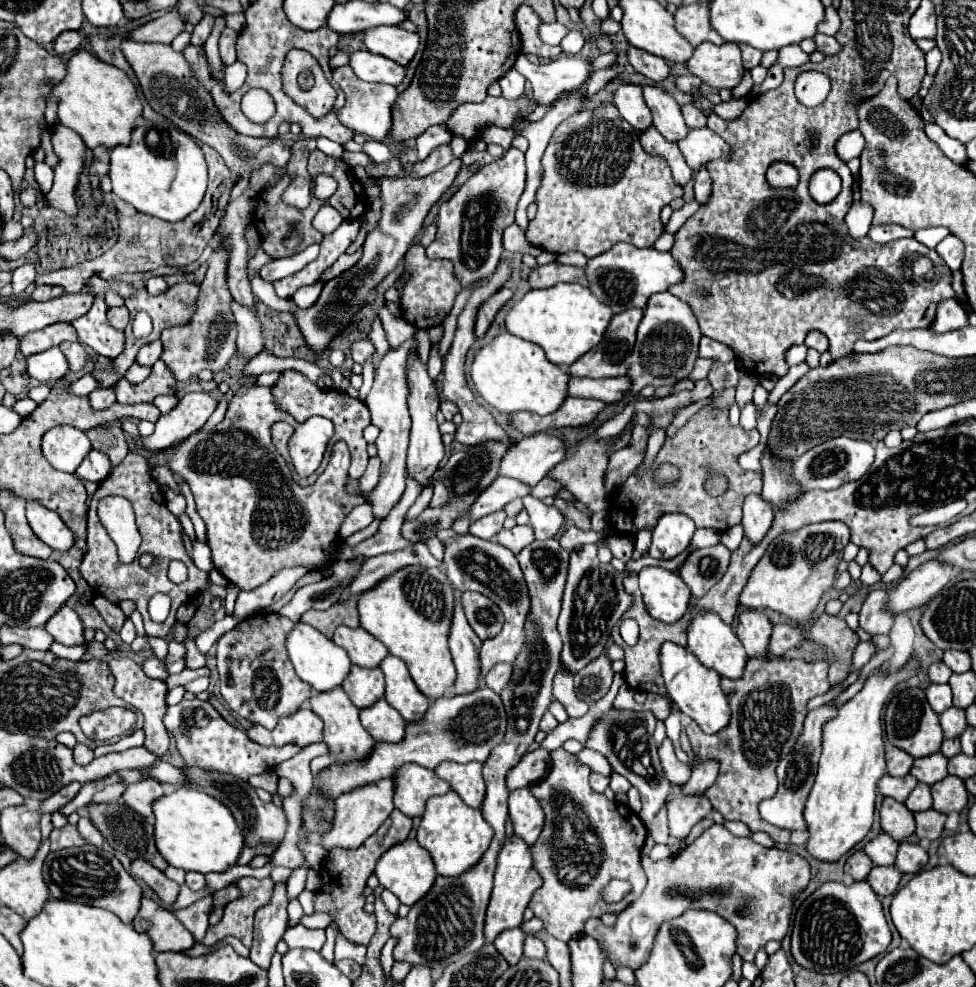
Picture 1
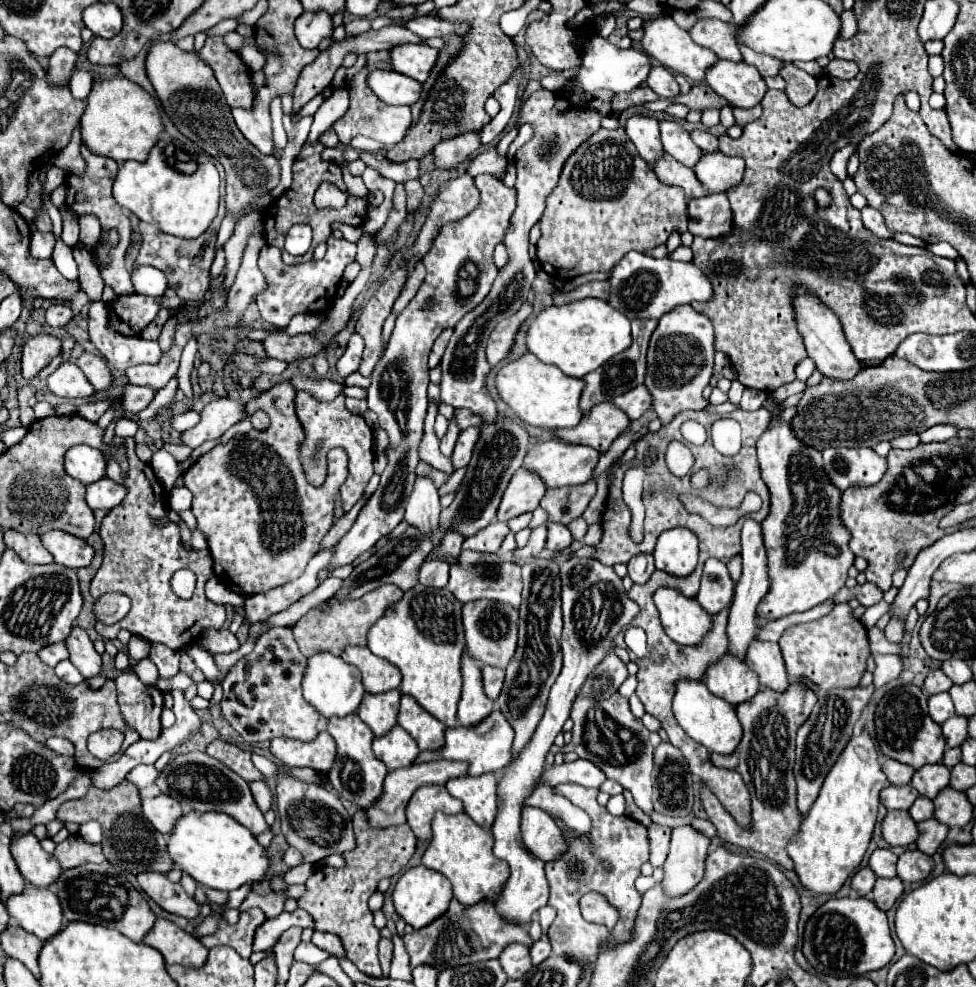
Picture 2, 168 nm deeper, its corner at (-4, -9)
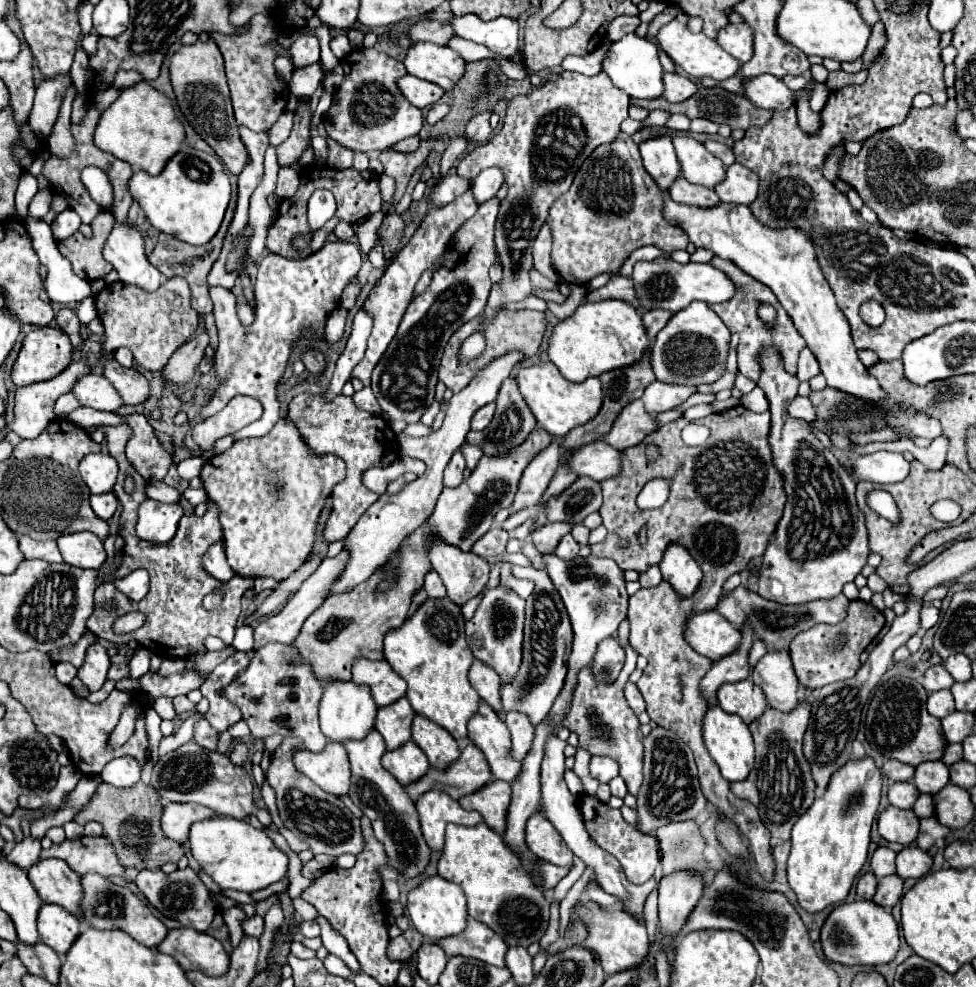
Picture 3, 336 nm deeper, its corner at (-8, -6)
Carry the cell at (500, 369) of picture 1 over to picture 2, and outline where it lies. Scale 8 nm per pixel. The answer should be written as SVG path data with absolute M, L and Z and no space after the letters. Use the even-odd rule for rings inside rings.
M526 353L518 361L506 363L496 375L496 387L500 397L514 409L514 415L526 425L542 427L548 431L576 427L582 419L580 395L584 391L584 381L564 375L558 367L542 363L536 355Z

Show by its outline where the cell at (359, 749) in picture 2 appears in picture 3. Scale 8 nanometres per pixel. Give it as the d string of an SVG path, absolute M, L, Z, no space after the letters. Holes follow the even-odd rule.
M378 730L370 732L370 736L366 736L366 740L346 740L344 748L348 752L350 770L352 770L350 792L348 792L350 800L370 818L376 838L384 844L384 848L388 852L390 866L396 868L400 872L400 876L404 876L404 878L418 876L420 872L424 872L424 868L430 860L430 848L422 838L414 802L404 792L404 786L390 772L386 772L384 766L380 764L382 752L386 750L386 744L384 744L380 732Z

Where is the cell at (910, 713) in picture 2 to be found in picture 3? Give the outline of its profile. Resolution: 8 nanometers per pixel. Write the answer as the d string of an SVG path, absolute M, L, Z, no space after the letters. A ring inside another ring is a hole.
M894 676L882 682L872 696L866 716L866 740L870 742L870 746L880 754L884 754L886 758L894 758L910 766L942 758L946 746L942 736L942 724L938 718L928 714L926 698L928 692L918 680L906 676Z

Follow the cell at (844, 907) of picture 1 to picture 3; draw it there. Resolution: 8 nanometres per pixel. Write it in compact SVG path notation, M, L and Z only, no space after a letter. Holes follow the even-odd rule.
M856 900L850 904L844 902L844 904L838 904L828 914L820 932L820 944L826 960L830 962L838 962L844 966L888 964L898 954L898 946L900 946L898 924L890 912L874 904L872 900Z

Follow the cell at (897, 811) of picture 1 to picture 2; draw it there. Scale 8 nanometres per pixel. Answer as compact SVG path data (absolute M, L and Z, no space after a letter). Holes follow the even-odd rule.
M888 811L882 821L882 837L888 845L910 845L918 839L918 829L908 811Z

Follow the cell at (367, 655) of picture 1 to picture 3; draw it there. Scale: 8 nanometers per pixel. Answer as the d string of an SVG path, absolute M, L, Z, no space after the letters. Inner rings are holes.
M356 660L352 668L356 684L368 684L378 706L396 702L406 692L406 682L386 664L386 660Z

